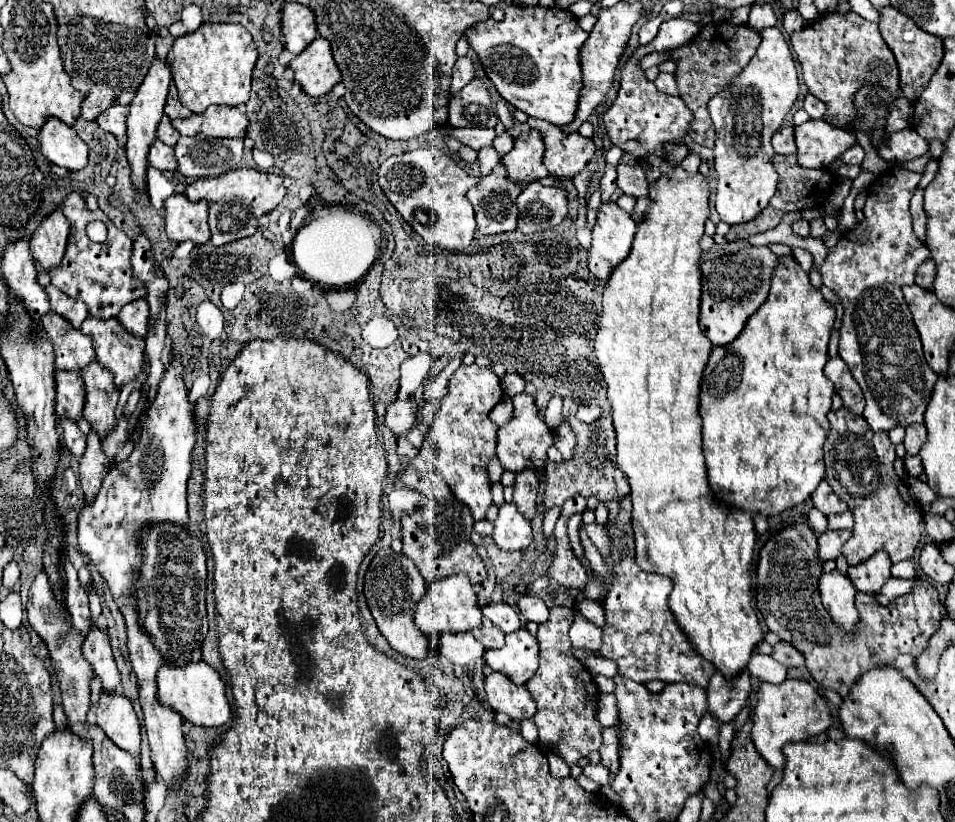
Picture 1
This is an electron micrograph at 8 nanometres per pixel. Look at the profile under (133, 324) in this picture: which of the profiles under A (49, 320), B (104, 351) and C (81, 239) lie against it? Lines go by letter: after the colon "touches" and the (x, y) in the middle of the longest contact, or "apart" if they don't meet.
A: apart
B: touches (127, 330)
C: touches (129, 302)

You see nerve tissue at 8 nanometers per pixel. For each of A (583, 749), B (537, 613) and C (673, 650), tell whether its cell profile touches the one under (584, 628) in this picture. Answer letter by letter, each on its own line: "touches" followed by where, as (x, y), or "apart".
A: touches (569, 630)
B: apart
C: touches (600, 638)

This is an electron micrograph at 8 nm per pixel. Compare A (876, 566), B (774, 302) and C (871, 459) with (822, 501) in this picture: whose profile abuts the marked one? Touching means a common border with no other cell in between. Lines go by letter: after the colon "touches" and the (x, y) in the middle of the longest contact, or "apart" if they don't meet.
A: apart
B: touches (816, 487)
C: touches (836, 493)

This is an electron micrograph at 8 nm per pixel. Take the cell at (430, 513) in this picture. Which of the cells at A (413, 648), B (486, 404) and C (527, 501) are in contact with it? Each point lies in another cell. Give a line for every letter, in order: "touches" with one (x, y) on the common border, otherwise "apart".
A: touches (416, 568)
B: touches (459, 501)
C: apart

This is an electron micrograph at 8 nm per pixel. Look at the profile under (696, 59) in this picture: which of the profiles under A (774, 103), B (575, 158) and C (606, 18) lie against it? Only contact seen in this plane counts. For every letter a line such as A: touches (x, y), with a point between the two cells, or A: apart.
A: touches (732, 77)
B: apart
C: apart

